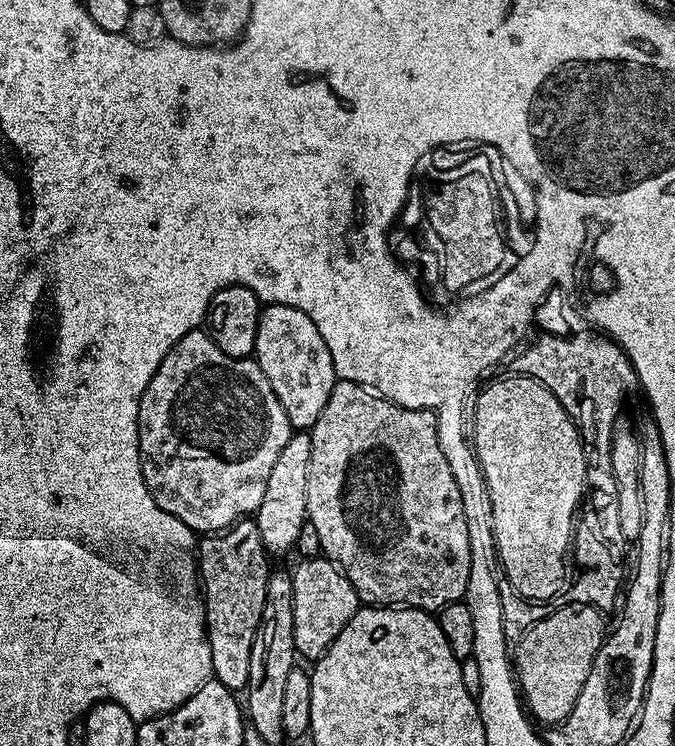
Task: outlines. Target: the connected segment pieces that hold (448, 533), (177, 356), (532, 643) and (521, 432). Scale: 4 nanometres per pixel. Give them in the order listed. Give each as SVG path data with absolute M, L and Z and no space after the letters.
M337 379L334 390L330 390L330 402L322 414L318 414L318 422L310 429L312 437L312 453L310 454L310 478L308 479L308 518L307 523L318 530L320 551L331 560L350 583L356 595L368 606L403 606L418 608L429 614L439 613L448 604L463 601L466 594L466 582L470 582L470 534L466 510L462 506L462 493L458 491L458 482L454 482L454 470L450 470L450 462L446 462L446 454L442 454L442 446L438 442L436 417L431 411L423 408L404 408L387 400L385 396L355 384L349 380Z
M197 330L186 334L162 358L154 378L150 378L150 386L142 394L142 402L138 410L138 442L140 443L140 465L146 486L166 514L174 514L178 522L182 522L186 527L192 529L196 534L215 534L223 532L225 528L235 524L241 518L251 517L262 506L262 494L266 494L266 482L270 482L270 470L274 470L274 462L278 462L278 454L282 454L282 449L286 447L286 442L290 442L293 434L293 426L286 418L286 410L278 402L270 382L266 382L266 374L257 366L255 359L245 358L235 360L230 354L222 354L218 346L213 342L207 331Z
M569 605L558 610L553 609L545 619L540 619L534 627L528 628L514 648L514 672L523 703L531 717L542 721L546 726L564 721L570 714L590 672L591 664L606 639L603 613L599 609L591 605Z
M512 374L509 377L488 385L479 394L474 408L474 422L471 421L470 424L470 443L486 482L489 498L488 510L492 518L492 543L495 555L498 557L499 567L500 564L504 567L505 577L503 576L503 579L506 581L507 587L514 589L524 600L552 602L564 584L564 575L568 572L568 564L570 568L570 549L574 544L574 525L578 519L578 509L581 507L582 497L586 492L588 463L584 457L584 443L580 441L580 435L574 426L574 422L566 414L565 408L558 402L558 398L550 392L549 388L540 380L531 379L529 376Z

